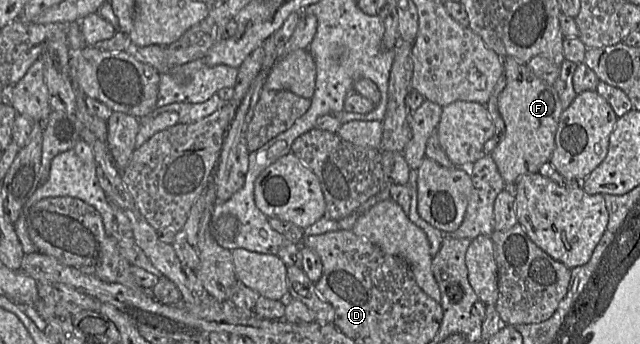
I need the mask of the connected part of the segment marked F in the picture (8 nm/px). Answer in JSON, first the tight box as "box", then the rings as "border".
{"box":[490,57,562,187],"border":[[[513,57],[503,58],[506,86],[498,97],[498,110],[505,123],[505,130],[496,147],[490,153],[506,186],[514,187],[517,179],[526,173],[537,173],[542,165],[549,163],[555,148],[555,135],[562,112],[559,95],[553,85],[547,84],[532,73],[527,63]]]}

